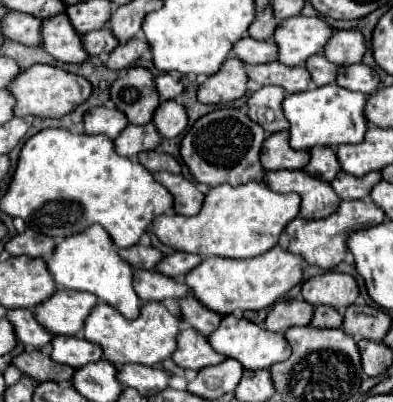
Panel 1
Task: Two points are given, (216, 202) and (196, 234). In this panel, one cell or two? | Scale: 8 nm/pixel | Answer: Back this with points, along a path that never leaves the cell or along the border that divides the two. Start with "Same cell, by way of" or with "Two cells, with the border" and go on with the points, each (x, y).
Same cell, by way of (206, 217)

